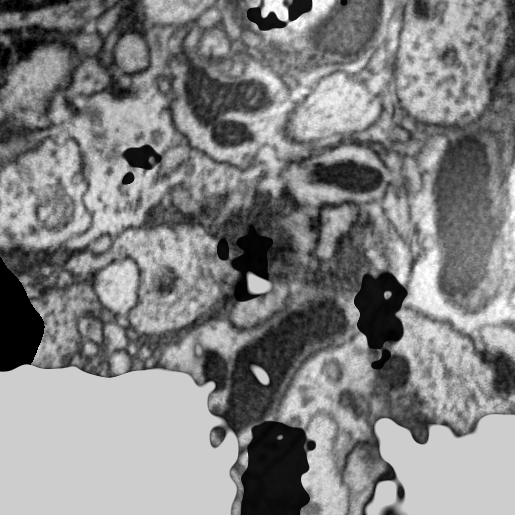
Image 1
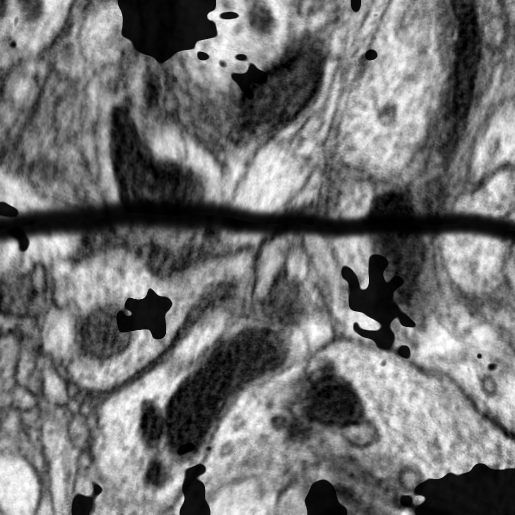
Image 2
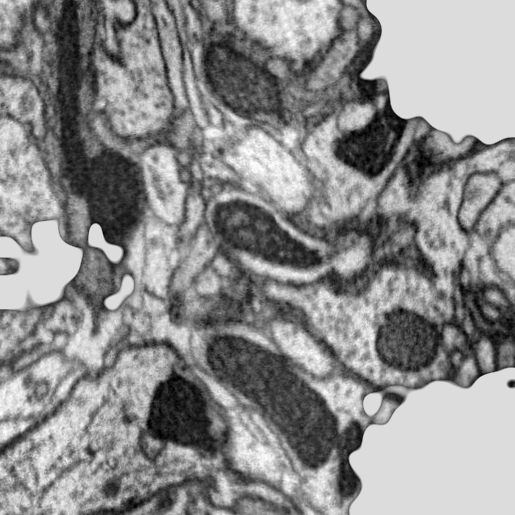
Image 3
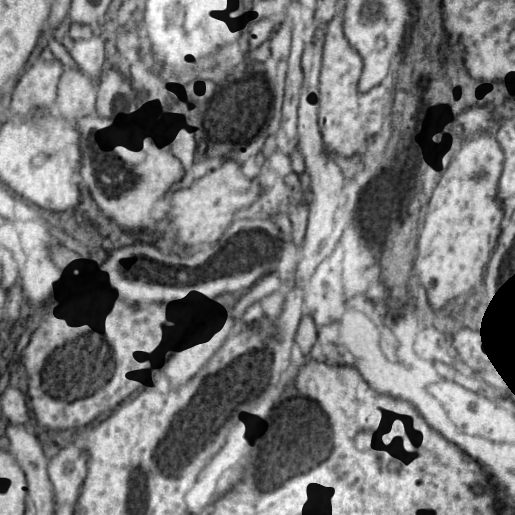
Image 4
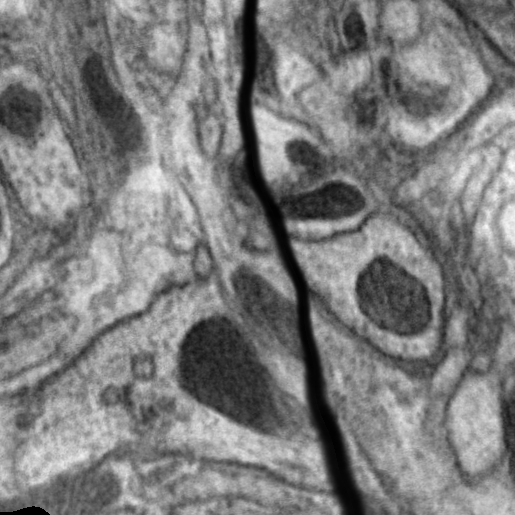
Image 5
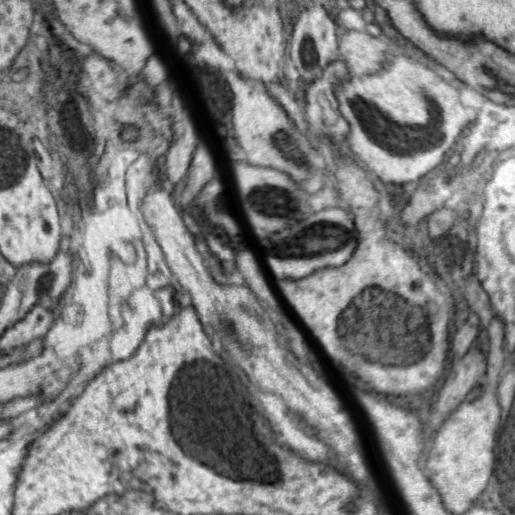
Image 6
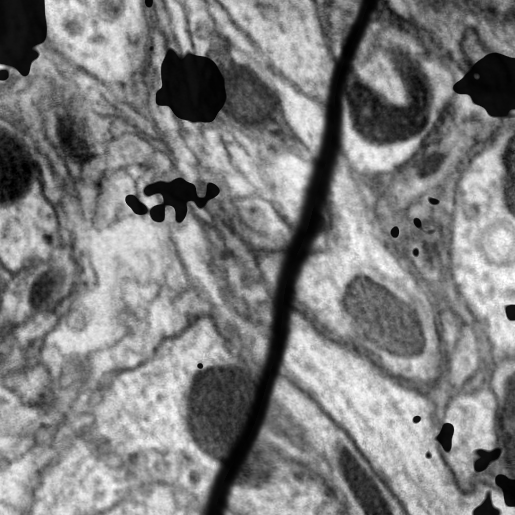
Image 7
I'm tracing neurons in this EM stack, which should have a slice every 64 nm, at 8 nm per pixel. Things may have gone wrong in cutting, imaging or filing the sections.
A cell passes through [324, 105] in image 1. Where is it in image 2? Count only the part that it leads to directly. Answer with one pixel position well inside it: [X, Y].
[270, 178]

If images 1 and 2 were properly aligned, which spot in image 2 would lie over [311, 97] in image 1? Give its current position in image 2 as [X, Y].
[250, 175]

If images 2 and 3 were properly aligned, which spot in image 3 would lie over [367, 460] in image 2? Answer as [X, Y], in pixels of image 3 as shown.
[146, 472]

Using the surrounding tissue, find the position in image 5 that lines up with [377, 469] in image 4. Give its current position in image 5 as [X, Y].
[128, 399]

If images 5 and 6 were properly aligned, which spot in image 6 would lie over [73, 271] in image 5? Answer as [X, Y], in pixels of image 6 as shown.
[58, 320]

